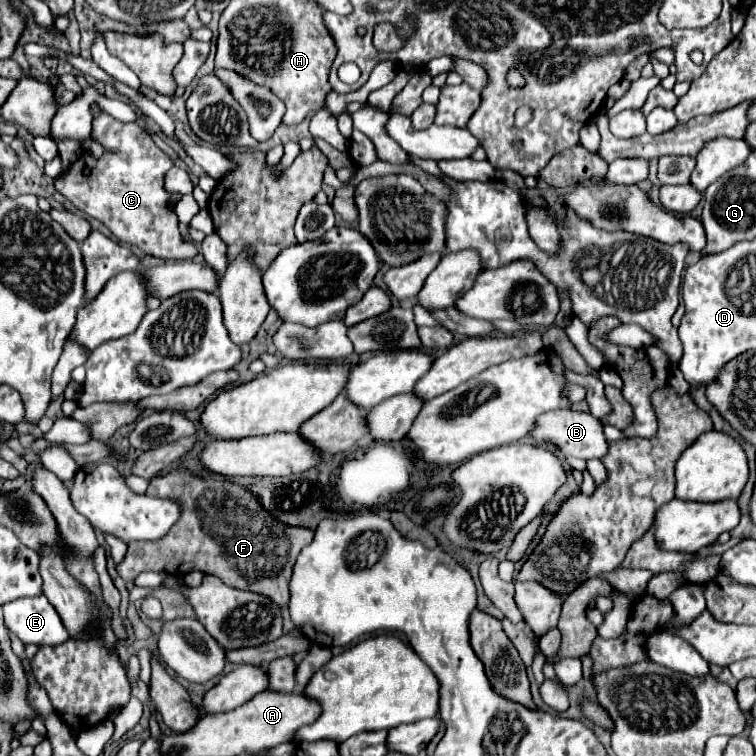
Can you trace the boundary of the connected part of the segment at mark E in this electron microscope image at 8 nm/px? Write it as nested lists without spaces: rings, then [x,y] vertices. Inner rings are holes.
[[[45,594],[35,598],[19,598],[3,604],[5,624],[25,644],[55,646],[69,638],[59,614],[47,602]]]

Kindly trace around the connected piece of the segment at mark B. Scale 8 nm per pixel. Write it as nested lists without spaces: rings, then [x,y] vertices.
[[[553,410],[547,414],[539,416],[539,422],[535,424],[535,430],[531,430],[531,438],[537,446],[555,446],[561,454],[565,456],[575,456],[575,458],[603,458],[607,452],[607,440],[603,436],[603,424],[593,418],[589,412],[581,410]]]

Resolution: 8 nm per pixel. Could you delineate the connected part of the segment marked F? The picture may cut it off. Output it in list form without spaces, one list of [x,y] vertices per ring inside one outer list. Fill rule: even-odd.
[[[195,436],[181,438],[179,444],[151,448],[135,460],[131,472],[145,480],[153,478],[147,494],[157,498],[175,498],[175,502],[181,506],[181,516],[179,522],[175,522],[175,526],[171,526],[171,530],[159,538],[159,542],[129,542],[123,562],[117,564],[119,576],[125,582],[131,582],[137,574],[147,570],[179,576],[199,570],[203,574],[217,576],[231,588],[263,594],[271,598],[279,608],[285,608],[289,604],[287,584],[291,580],[291,570],[301,548],[313,540],[313,530],[291,528],[271,520],[259,508],[251,492],[221,480],[215,474],[199,478],[187,474],[185,470],[173,470],[165,476],[157,476],[171,462],[189,452],[193,442]]]

